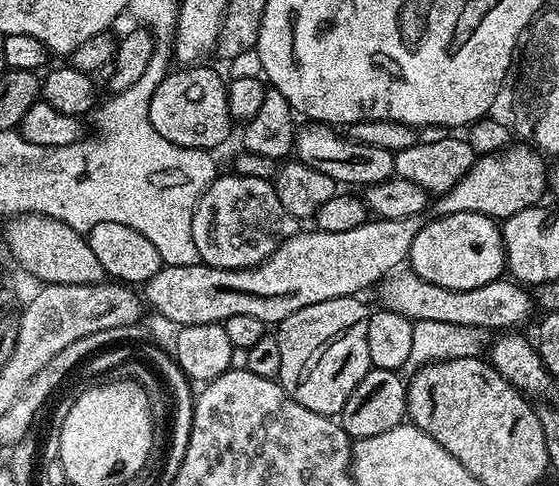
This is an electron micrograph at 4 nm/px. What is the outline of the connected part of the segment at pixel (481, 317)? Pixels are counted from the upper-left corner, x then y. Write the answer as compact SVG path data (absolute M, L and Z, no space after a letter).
M396 271L383 278L377 286L377 292L381 300L382 308L389 311L397 311L401 315L410 317L412 321L432 321L433 323L457 323L463 327L477 327L484 331L513 331L523 327L531 317L531 312L536 312L537 301L531 297L526 288L514 279L500 279L493 283L485 283L485 287L473 287L469 291L457 291L449 287L437 287L437 283L429 283L410 271Z

